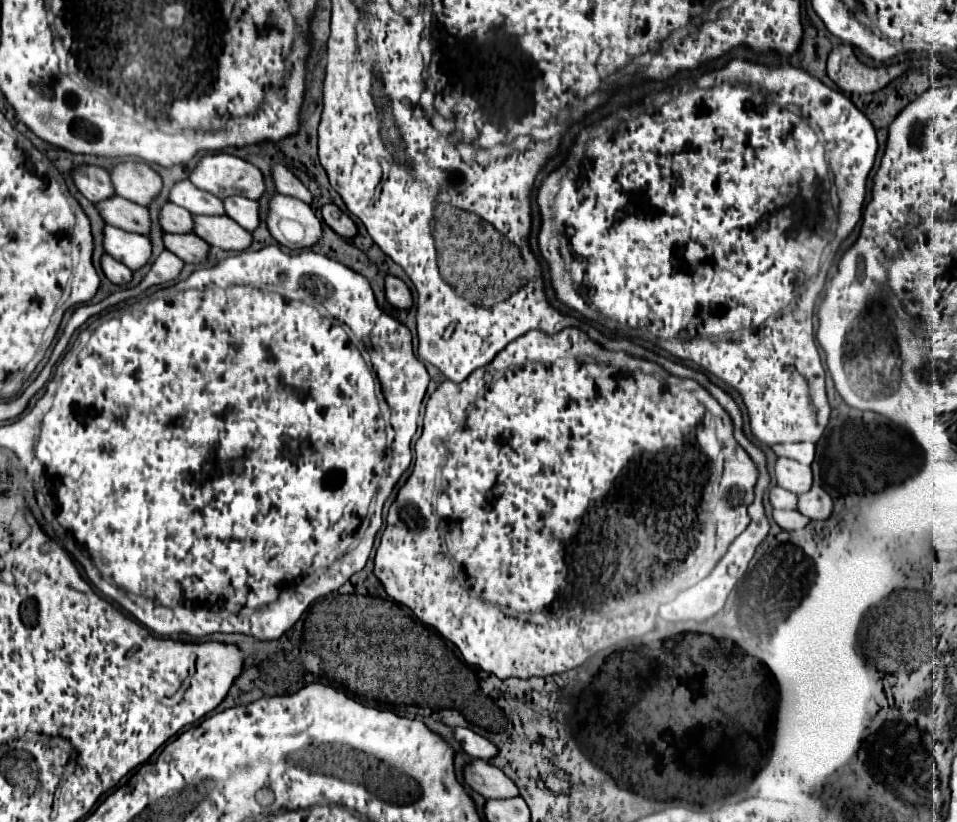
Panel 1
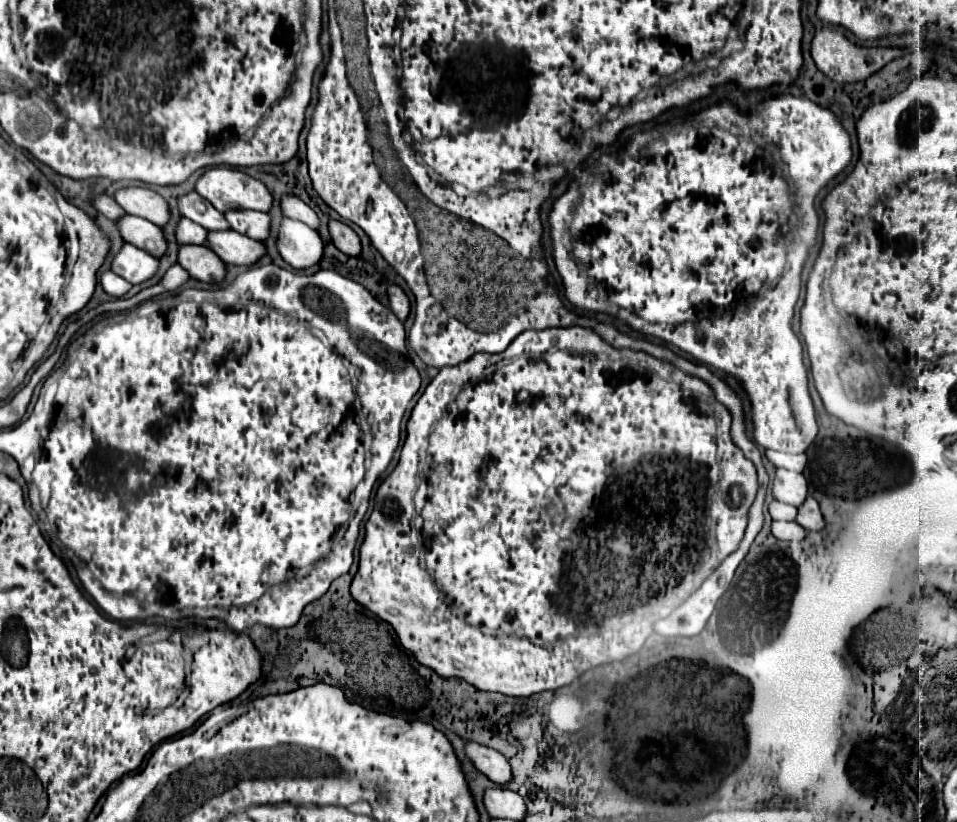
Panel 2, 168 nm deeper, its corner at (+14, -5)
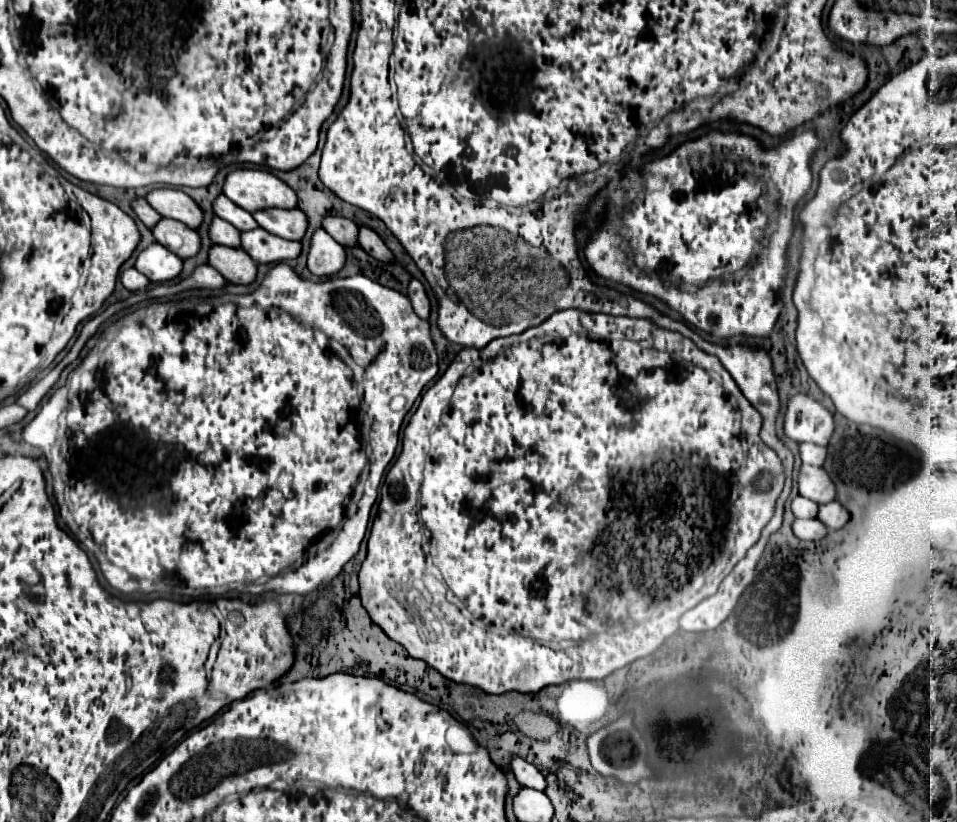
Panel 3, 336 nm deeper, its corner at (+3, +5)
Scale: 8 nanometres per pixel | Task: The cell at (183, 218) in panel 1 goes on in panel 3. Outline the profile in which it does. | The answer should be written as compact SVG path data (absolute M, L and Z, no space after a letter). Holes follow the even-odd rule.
M214 217L210 227L208 227L208 235L212 239L212 243L220 243L226 247L240 247L240 231L230 225L228 221L222 221L220 217Z

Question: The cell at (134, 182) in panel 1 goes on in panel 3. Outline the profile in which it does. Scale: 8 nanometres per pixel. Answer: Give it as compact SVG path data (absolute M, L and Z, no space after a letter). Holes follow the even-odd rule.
M174 187L152 189L152 191L146 193L144 199L162 217L170 217L170 219L182 221L182 223L186 223L192 229L196 229L202 223L202 211L200 211L200 207L182 189L174 189Z

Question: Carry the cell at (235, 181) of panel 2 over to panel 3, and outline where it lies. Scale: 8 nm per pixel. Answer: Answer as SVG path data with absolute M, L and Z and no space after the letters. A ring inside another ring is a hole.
M234 169L226 175L222 193L246 211L266 207L296 207L296 193L266 169Z

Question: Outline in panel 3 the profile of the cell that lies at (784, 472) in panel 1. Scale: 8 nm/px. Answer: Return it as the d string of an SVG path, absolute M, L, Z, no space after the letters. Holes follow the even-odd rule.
M804 463L798 473L798 493L810 501L816 501L818 505L828 503L836 497L834 485L830 477L824 473L824 468Z

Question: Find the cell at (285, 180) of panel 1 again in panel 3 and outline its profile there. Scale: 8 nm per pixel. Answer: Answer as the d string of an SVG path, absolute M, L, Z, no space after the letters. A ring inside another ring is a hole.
M340 215L322 217L322 227L340 243L340 245L356 245L358 243L358 225Z

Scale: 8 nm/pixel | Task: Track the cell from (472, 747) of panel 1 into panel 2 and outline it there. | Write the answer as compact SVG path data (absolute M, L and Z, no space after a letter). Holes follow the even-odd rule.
M471 741L467 743L465 751L467 751L469 759L475 763L475 767L483 775L487 775L493 783L507 785L509 779L513 779L509 763L507 763L507 759L499 751L489 749L485 745L479 745L479 743L471 743Z

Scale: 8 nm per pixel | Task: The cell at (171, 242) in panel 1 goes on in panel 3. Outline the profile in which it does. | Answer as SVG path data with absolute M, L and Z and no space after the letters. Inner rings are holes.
M212 245L208 249L208 265L230 283L248 285L256 277L256 261L252 261L242 249Z

